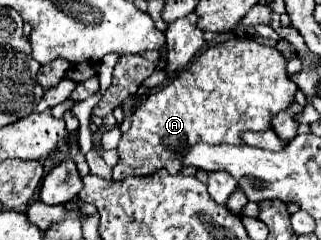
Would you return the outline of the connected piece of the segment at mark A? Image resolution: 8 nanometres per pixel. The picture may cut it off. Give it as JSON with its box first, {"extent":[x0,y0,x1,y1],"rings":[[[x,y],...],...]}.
{"extent":[113,39,297,179],"rings":[[[231,39],[221,45],[209,47],[193,63],[189,63],[167,87],[143,99],[131,117],[131,129],[119,141],[121,161],[113,167],[113,179],[129,175],[151,175],[165,167],[169,173],[179,173],[181,155],[189,145],[203,143],[239,143],[243,131],[265,131],[269,119],[293,103],[297,85],[287,75],[287,61],[275,47],[265,47],[253,39]]]}

